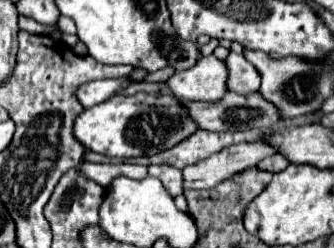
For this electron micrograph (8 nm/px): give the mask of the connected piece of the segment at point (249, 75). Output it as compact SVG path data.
M231 52L225 64L229 68L229 82L227 82L229 90L249 94L259 88L259 70L255 70L255 66L251 66L251 62L247 62L241 54Z

